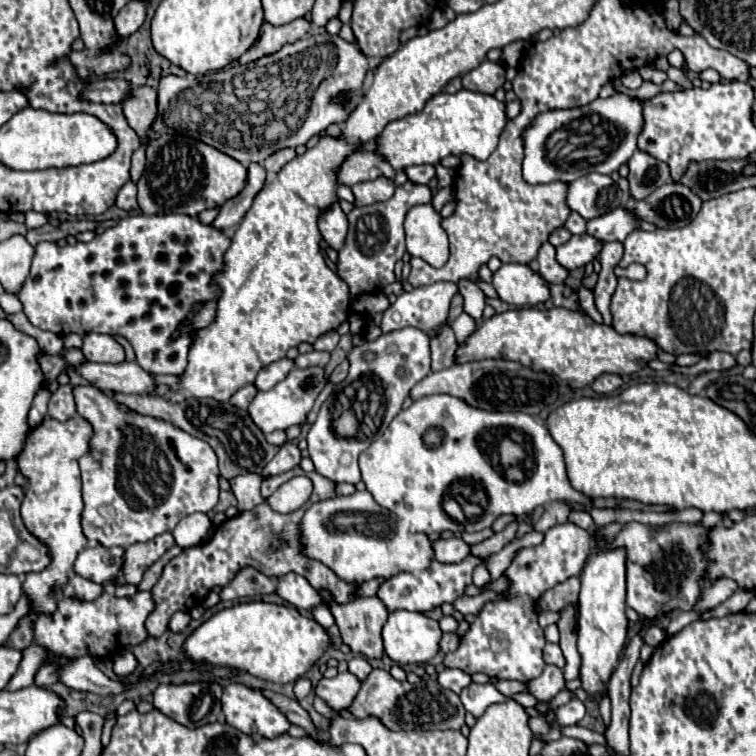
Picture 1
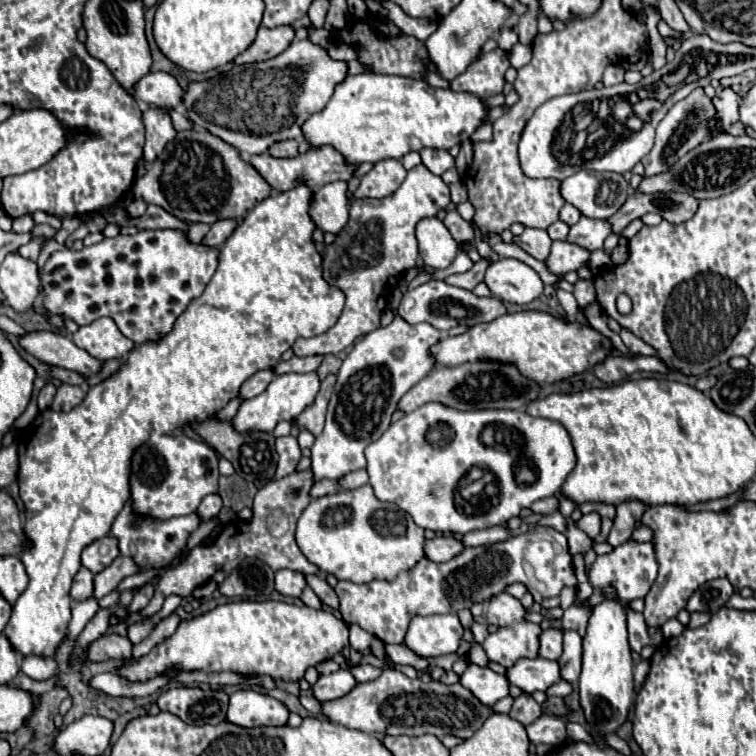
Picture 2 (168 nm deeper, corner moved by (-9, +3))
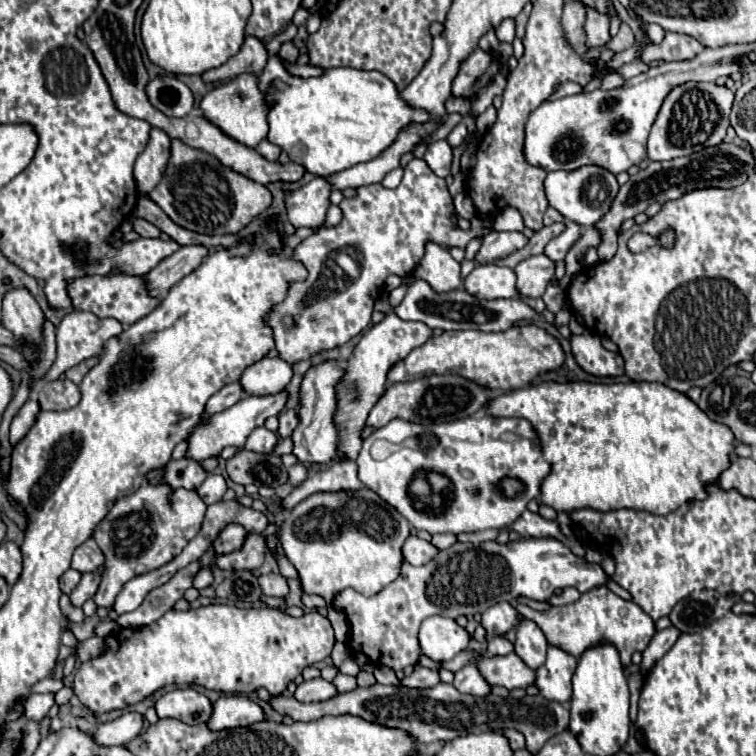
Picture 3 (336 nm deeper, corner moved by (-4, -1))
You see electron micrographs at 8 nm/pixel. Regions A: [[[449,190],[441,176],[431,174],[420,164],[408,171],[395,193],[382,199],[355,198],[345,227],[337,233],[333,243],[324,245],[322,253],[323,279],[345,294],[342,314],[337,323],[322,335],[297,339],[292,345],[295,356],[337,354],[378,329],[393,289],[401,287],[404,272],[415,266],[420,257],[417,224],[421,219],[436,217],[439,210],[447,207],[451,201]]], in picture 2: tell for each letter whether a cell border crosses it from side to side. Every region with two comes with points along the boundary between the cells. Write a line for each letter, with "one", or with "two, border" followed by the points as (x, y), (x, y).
A: one

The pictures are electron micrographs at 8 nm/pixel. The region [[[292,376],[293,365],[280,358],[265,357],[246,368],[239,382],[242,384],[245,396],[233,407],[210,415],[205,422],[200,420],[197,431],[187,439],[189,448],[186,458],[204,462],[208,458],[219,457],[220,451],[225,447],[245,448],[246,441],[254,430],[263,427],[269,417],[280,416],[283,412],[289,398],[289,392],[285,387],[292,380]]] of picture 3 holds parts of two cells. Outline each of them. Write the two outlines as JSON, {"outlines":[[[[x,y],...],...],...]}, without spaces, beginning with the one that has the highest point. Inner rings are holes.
{"outlines":[[[[268,358],[250,365],[241,375],[245,396],[268,395],[282,391],[293,376],[293,365],[280,358]]],[[[286,388],[278,393],[268,395],[248,395],[235,403],[233,407],[229,407],[220,413],[210,415],[205,422],[200,420],[197,431],[187,439],[189,448],[186,458],[194,459],[199,462],[211,457],[219,457],[220,451],[225,447],[245,448],[246,441],[258,427],[263,427],[266,419],[273,416],[280,416],[288,402],[289,392]]]]}

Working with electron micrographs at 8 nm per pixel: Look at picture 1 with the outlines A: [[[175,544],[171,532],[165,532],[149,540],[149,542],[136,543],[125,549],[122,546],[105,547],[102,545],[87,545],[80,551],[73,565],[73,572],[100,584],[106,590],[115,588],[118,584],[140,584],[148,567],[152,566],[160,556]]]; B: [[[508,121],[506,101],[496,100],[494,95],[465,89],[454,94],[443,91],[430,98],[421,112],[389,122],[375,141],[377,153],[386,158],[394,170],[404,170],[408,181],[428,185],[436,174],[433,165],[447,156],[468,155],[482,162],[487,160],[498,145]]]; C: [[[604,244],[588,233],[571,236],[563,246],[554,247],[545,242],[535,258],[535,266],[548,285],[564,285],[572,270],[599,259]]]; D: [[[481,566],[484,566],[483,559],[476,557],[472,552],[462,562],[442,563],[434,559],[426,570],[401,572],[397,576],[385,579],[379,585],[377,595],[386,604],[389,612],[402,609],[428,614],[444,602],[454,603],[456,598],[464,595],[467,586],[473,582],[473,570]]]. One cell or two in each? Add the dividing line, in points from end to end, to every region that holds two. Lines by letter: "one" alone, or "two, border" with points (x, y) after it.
A: two, border (125, 549), (122, 566), (118, 583)
B: two, border (432, 165), (413, 164), (403, 169)
C: two, border (556, 247), (555, 259), (561, 265), (571, 270)
D: one

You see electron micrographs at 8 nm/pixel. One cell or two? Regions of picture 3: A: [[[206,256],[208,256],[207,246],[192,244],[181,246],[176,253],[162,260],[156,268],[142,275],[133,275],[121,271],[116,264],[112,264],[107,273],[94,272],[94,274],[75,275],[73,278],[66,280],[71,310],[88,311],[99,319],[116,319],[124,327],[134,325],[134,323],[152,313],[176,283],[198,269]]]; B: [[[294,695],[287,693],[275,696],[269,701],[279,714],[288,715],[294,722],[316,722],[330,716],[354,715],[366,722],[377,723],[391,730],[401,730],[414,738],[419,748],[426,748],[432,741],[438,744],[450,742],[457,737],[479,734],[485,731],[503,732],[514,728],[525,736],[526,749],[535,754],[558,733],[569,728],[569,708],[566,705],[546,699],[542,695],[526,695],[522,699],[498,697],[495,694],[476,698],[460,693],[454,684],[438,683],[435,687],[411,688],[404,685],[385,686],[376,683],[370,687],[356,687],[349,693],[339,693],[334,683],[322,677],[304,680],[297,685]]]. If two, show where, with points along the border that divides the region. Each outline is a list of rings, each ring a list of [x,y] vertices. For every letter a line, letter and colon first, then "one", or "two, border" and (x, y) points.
A: two, border (145, 274), (149, 285), (149, 292), (161, 298)
B: two, border (339, 694), (325, 700), (311, 702), (302, 702), (292, 696)

